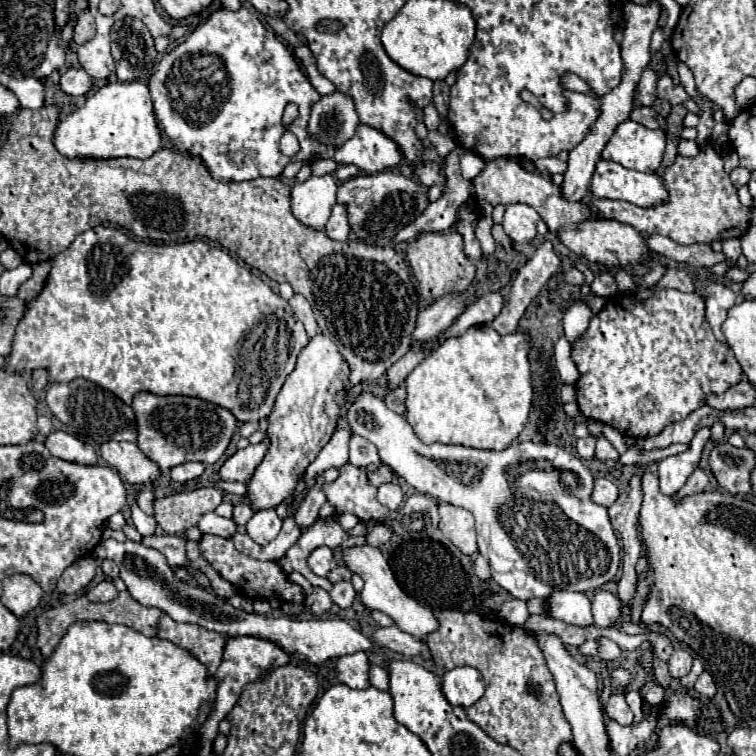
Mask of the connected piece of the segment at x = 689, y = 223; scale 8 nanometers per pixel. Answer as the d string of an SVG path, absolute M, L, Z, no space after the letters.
M702 145L698 157L676 157L676 163L666 169L662 181L670 193L670 201L666 205L642 209L626 201L610 201L610 199L594 199L588 205L596 209L606 219L616 219L620 223L630 223L642 235L658 233L672 239L678 245L694 245L694 243L712 243L730 237L742 237L748 227L748 209L738 201L736 189L730 183L730 177L724 173L724 161L716 153L712 145Z

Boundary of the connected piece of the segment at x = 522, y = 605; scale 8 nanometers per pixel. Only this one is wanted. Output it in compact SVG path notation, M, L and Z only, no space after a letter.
M510 599L502 605L498 617L504 621L504 623L510 623L510 625L518 625L518 627L524 627L526 619L528 619L528 607L526 607L526 601L520 601L520 599Z

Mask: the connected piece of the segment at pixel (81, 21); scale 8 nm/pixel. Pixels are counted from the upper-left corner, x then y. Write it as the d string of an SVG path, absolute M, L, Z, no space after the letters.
M87 10L80 16L75 24L73 32L73 41L78 45L90 41L95 35L95 20L90 12Z

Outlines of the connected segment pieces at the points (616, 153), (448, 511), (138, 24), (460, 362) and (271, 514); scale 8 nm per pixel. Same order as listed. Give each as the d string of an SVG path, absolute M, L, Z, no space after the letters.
M638 125L634 145L608 145L608 161L616 161L626 169L654 173L662 163L664 147L666 135L662 131L652 131Z
M440 503L440 531L464 553L476 555L476 531L474 531L474 517L470 511L462 507L454 507L448 503Z
M124 17L112 25L110 35L118 81L146 79L152 73L158 57L148 27L140 19Z
M488 325L446 339L406 377L406 415L424 443L506 449L524 429L532 405L528 341L522 333L498 335Z
M264 509L254 513L254 517L246 523L246 533L258 545L268 545L280 533L282 521L278 519L274 509Z

